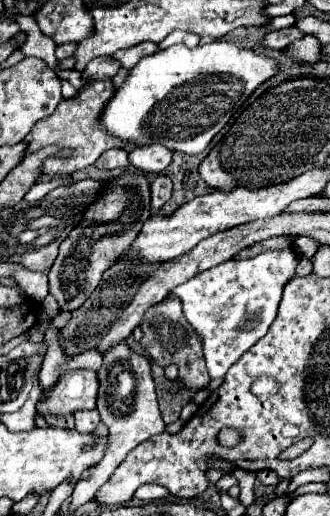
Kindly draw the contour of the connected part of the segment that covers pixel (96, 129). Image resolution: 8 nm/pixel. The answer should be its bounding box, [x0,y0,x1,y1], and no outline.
[24,80,128,176]

